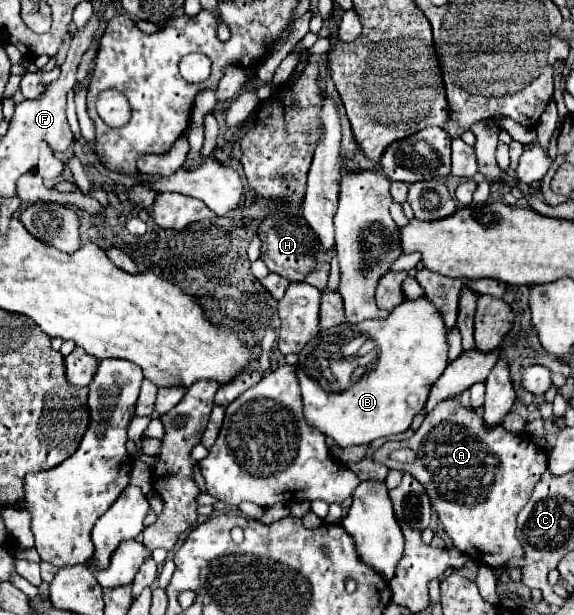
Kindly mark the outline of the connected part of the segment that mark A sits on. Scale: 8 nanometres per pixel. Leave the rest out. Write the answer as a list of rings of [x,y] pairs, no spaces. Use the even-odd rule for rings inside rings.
[[[445,400],[445,402],[437,404],[435,410],[431,410],[425,416],[423,424],[415,430],[415,434],[409,440],[399,442],[399,446],[411,448],[417,454],[415,460],[407,462],[407,464],[391,460],[387,444],[381,446],[373,454],[373,458],[377,462],[385,464],[387,468],[407,470],[419,482],[423,482],[423,486],[431,498],[431,508],[437,514],[445,534],[453,542],[453,548],[457,548],[459,552],[463,552],[477,564],[483,564],[497,572],[509,574],[509,578],[515,584],[519,584],[521,568],[509,566],[511,558],[523,556],[523,548],[515,538],[515,520],[517,520],[517,514],[521,512],[521,508],[529,502],[531,492],[533,492],[535,484],[539,482],[541,474],[547,470],[547,452],[541,450],[527,434],[521,436],[521,434],[507,432],[501,424],[485,426],[485,420],[479,412],[475,412],[473,408],[461,406],[457,400]]]

